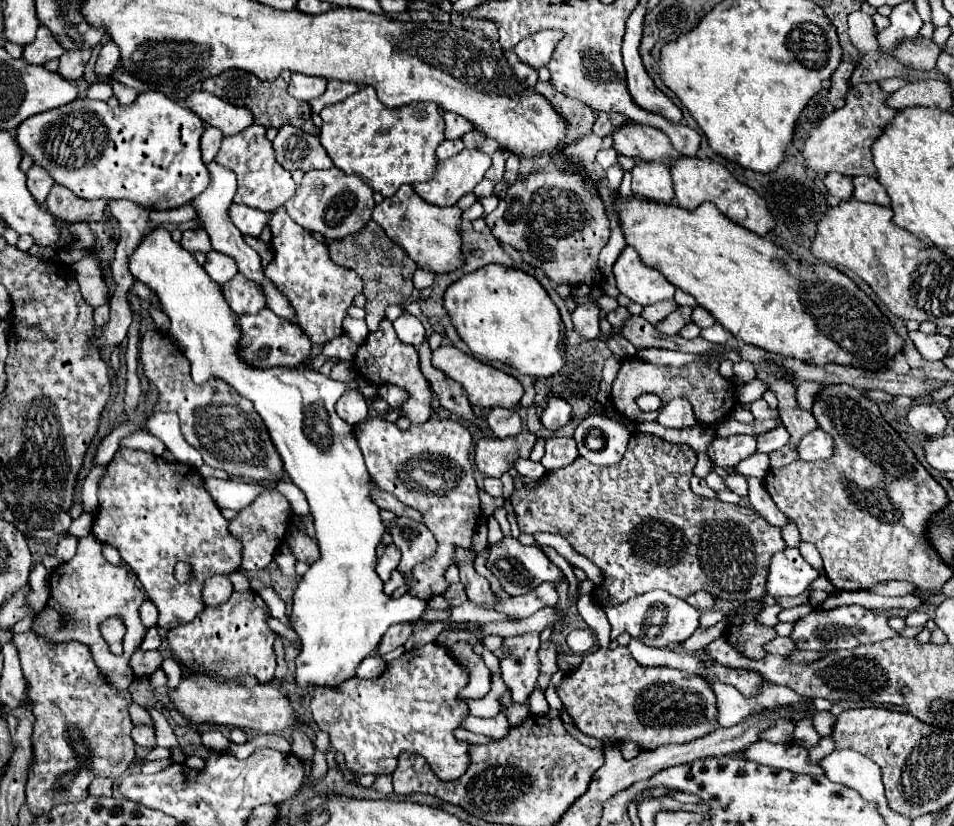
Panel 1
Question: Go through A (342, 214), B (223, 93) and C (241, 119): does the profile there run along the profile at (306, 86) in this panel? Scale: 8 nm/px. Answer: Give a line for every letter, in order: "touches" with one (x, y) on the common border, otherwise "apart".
A: apart
B: touches (291, 94)
C: apart

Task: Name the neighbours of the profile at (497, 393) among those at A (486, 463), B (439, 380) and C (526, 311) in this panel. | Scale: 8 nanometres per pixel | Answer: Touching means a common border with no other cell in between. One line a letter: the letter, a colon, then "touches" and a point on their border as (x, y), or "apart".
A: apart
B: touches (450, 378)
C: touches (478, 357)

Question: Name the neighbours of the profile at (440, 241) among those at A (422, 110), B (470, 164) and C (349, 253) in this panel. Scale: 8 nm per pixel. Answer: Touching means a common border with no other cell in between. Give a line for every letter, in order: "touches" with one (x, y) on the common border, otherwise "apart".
A: touches (399, 188)
B: touches (428, 201)
C: touches (395, 242)

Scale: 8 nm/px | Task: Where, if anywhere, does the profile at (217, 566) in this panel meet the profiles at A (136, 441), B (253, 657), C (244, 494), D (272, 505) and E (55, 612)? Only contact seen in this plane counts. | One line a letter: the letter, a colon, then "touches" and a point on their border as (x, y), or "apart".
A: touches (141, 450)
B: touches (188, 622)
C: touches (210, 494)
D: touches (240, 540)
E: touches (96, 538)

